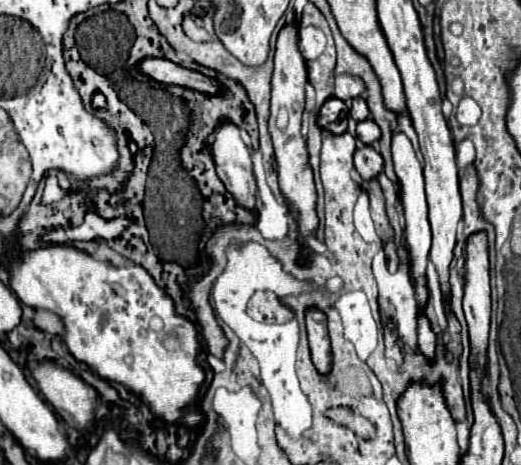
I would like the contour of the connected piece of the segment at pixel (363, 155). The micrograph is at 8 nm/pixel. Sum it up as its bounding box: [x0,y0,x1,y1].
[354,146,382,180]

